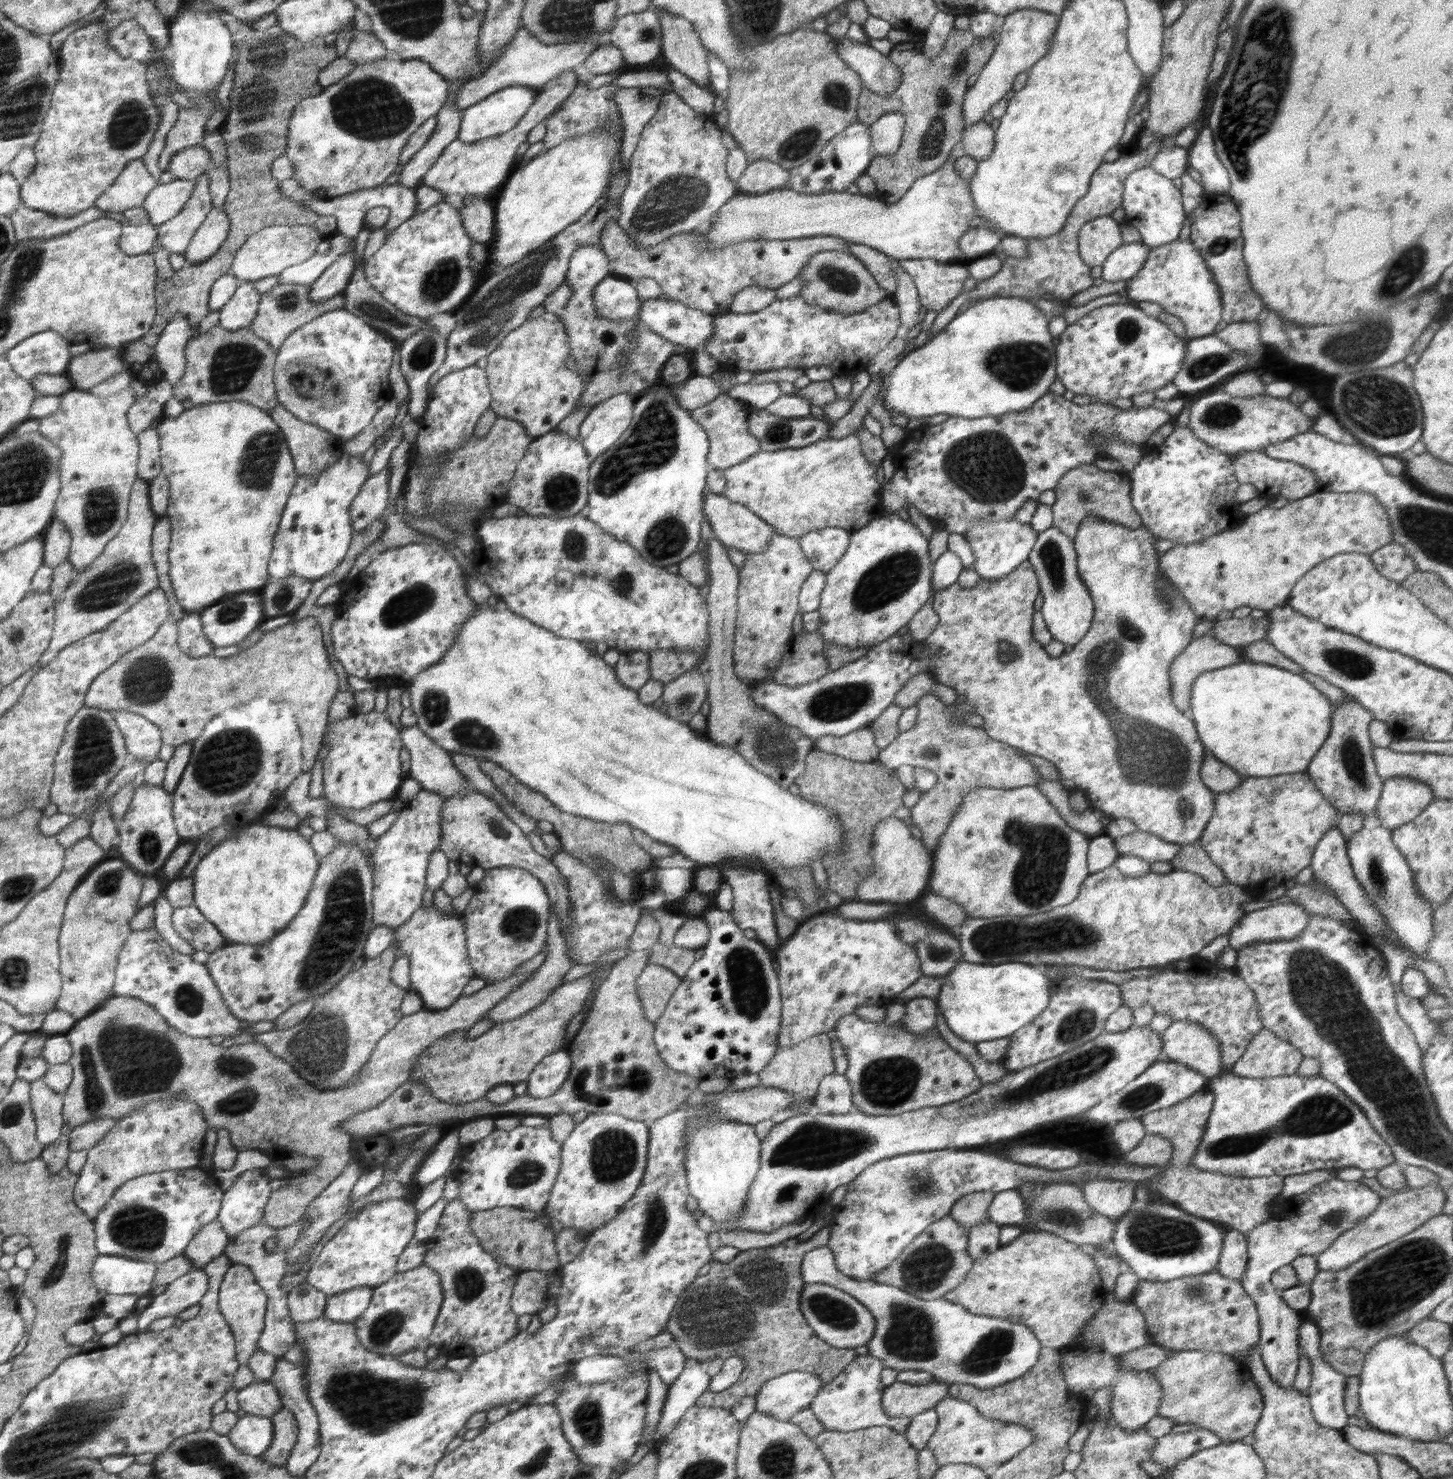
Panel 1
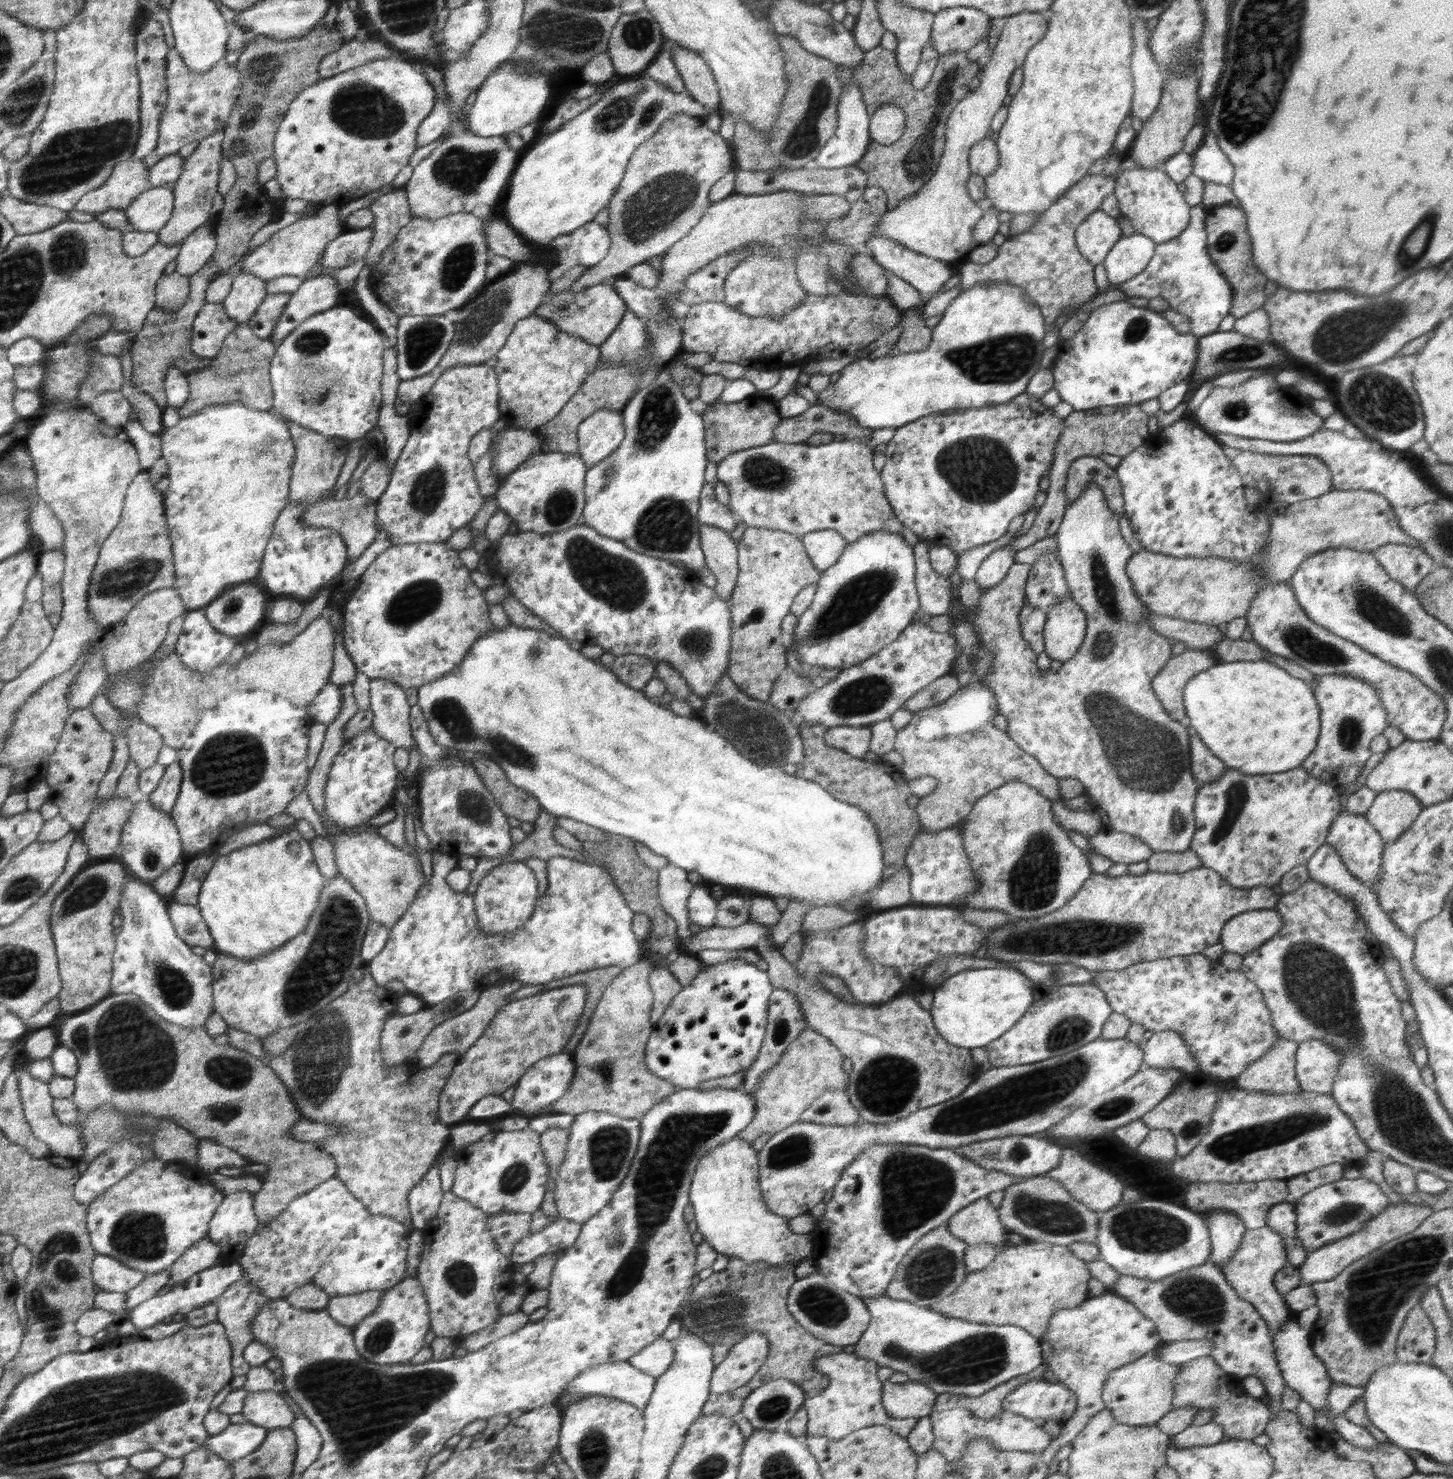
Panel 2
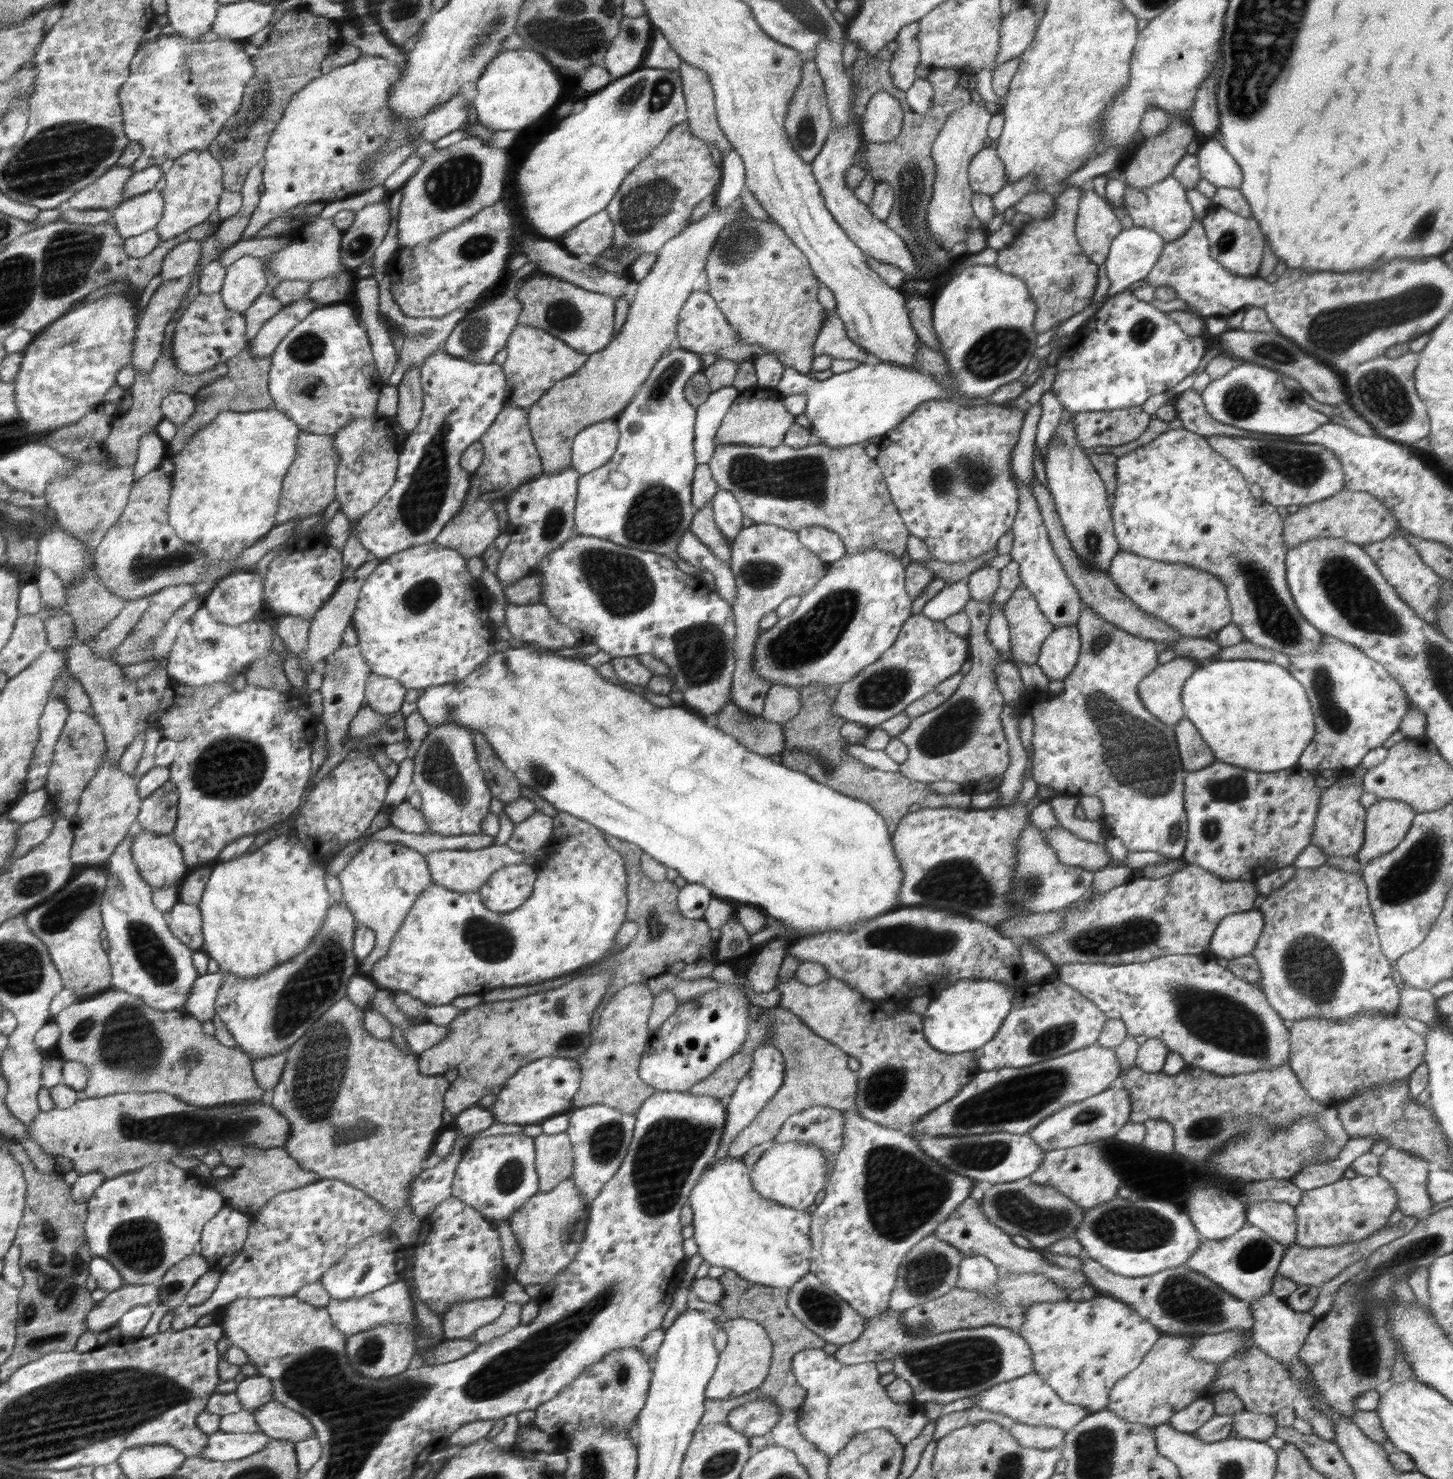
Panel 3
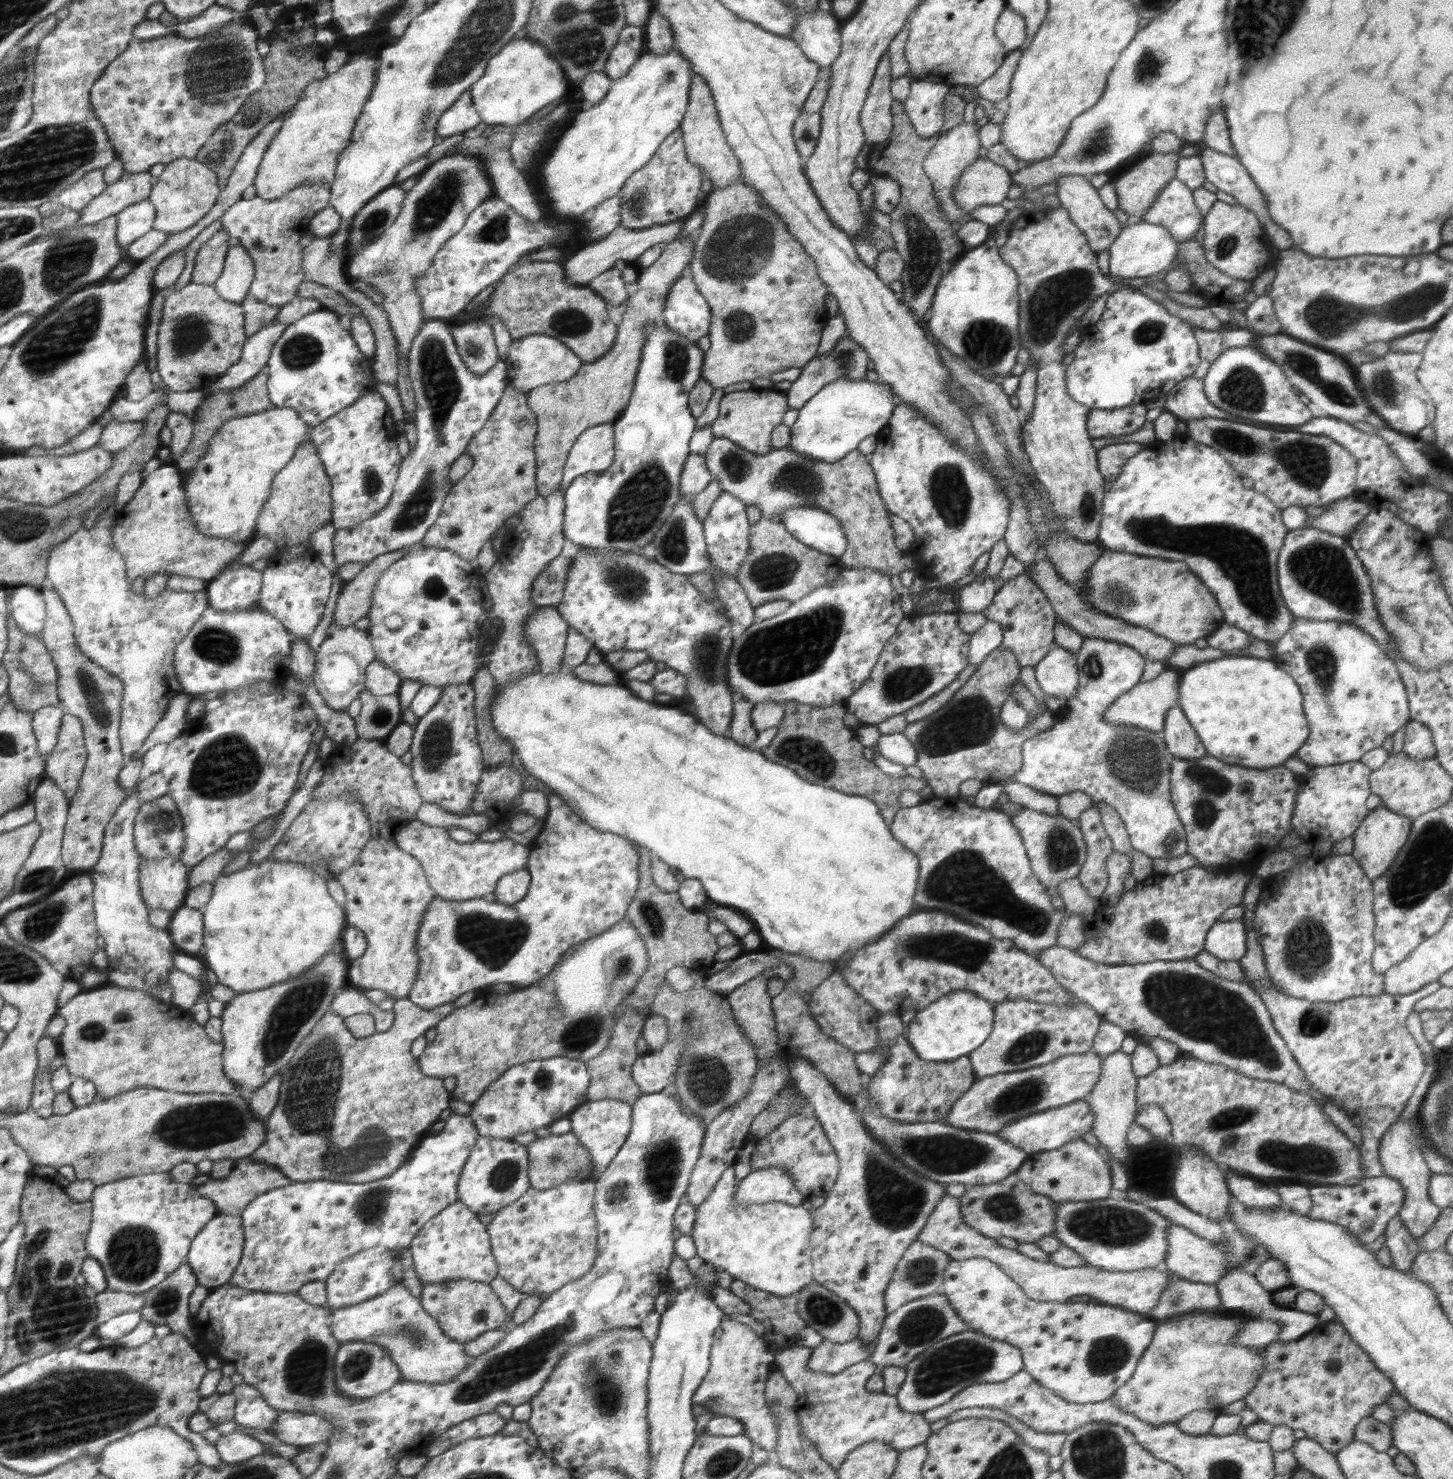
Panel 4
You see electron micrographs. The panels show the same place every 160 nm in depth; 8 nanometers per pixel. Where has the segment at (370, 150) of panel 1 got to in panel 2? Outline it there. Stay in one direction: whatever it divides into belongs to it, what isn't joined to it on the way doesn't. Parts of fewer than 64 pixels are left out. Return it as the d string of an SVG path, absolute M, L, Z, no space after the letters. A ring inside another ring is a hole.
M385 58L372 60L368 64L339 72L330 78L320 79L320 82L313 84L312 86L305 88L292 103L289 104L289 110L286 111L284 119L281 120L280 126L276 132L276 142L273 144L273 157L276 163L276 180L280 184L282 189L282 195L279 199L272 202L272 206L280 205L282 207L286 201L293 198L301 198L302 200L309 200L310 202L321 203L322 206L328 205L341 205L351 200L356 200L371 192L376 192L382 186L386 186L389 182L392 182L398 172L407 166L410 156L414 154L414 151L418 147L417 132L420 130L421 123L428 118L429 114L434 108L434 103L438 100L432 85L427 81L424 73L420 69L416 69L409 59L399 58Z

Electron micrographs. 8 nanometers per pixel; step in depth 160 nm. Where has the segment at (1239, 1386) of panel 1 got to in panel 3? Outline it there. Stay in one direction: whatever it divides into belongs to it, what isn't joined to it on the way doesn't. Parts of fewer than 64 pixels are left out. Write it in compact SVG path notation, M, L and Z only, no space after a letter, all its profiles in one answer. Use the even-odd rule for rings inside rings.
M1244 1410L1233 1415L1232 1430L1238 1437L1264 1442L1275 1435L1276 1427L1275 1417L1268 1414Z

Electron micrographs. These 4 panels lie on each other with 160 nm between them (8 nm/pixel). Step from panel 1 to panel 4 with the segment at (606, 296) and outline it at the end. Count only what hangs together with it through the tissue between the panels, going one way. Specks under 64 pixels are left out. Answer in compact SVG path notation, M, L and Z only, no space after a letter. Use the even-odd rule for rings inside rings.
M530 260L527 264L522 264L522 267L514 268L503 279L500 279L490 298L481 303L470 303L465 308L464 314L478 316L481 320L500 318L513 341L532 334L553 336L556 340L569 345L588 364L606 355L613 348L617 338L618 330L616 324L609 318L606 309L607 303L604 298L587 286L570 285L566 281L566 272L560 263Z

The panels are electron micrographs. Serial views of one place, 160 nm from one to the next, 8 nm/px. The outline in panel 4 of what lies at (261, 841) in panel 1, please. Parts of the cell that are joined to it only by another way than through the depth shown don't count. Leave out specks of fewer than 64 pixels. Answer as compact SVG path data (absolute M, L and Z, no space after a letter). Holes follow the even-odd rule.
M267 857L266 861L262 861L256 865L246 866L244 870L236 872L229 876L222 876L213 883L213 893L206 906L202 909L205 912L205 945L206 955L204 956L204 964L206 968L211 968L212 972L217 976L217 982L225 984L228 988L238 992L252 992L253 990L262 990L273 986L273 984L280 984L287 980L292 980L295 976L303 974L309 968L321 962L321 959L337 944L343 942L344 935L344 910L342 906L333 899L328 889L328 882L324 877L318 876L312 869L300 865L300 863L282 863L274 861L274 858Z

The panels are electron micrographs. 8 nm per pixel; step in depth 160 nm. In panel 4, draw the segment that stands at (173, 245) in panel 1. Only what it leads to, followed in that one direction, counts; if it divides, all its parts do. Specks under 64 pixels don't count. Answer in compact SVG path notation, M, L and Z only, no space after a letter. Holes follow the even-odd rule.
M182 158L168 163L158 183L153 186L147 199L156 205L157 216L153 228L170 235L189 230L212 210L220 199L222 188L217 180L216 170L209 165L202 164L200 160Z

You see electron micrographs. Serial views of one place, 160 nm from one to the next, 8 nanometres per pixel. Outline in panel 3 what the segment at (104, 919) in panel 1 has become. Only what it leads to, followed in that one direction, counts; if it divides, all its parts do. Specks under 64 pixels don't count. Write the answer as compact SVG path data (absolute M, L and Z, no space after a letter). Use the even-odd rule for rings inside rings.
M104 866L82 872L46 904L26 912L26 924L49 949L54 966L60 973L62 984L74 990L78 1000L112 988L112 965L109 963L100 932L104 930L101 900L108 886L109 874Z

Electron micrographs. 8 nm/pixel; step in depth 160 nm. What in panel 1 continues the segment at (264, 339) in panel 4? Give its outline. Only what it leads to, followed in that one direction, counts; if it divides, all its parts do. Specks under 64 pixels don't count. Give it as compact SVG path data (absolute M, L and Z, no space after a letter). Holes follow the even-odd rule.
M353 244L312 284L309 300L313 304L326 302L330 298L334 298L335 295L344 293L352 274L354 274L354 268L356 268L354 265L355 255L356 246Z

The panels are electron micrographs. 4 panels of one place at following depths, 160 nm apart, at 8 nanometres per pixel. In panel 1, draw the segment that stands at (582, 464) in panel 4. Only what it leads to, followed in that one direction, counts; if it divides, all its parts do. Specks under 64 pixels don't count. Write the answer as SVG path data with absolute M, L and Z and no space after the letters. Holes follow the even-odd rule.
M626 393L592 407L580 428L580 441L591 461L609 448L628 430L637 396Z

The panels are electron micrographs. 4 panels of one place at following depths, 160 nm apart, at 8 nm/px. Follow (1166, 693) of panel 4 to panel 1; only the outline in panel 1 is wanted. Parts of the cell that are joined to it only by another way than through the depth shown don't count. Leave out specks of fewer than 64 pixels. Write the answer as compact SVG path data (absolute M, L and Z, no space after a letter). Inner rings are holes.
M1211 634L1202 635L1192 642L1182 651L1180 656L1174 659L1170 665L1169 675L1171 682L1171 699L1174 706L1184 713L1189 713L1190 710L1190 693L1194 681L1202 673L1213 671L1217 668L1224 668L1231 664L1238 664L1244 661L1241 655L1240 647L1228 646L1222 641L1214 638Z

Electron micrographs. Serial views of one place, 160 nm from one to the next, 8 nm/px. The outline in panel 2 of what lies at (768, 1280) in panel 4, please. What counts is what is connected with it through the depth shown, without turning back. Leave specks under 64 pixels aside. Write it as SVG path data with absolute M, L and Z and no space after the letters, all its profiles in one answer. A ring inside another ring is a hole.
M737 1136L729 1142L717 1146L705 1154L697 1166L690 1191L690 1204L694 1209L694 1220L698 1225L697 1232L712 1249L722 1255L735 1257L746 1262L767 1262L772 1266L781 1266L785 1262L793 1262L797 1267L812 1250L811 1236L794 1234L788 1228L788 1218L778 1216L766 1208L764 1196L760 1189L760 1153L753 1148L752 1142L740 1140Z

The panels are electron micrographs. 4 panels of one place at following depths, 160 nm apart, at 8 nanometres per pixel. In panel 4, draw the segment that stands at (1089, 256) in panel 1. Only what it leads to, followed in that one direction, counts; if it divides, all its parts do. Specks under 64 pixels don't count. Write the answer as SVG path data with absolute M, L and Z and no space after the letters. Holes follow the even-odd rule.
M1080 175L1059 176L1056 180L1056 196L1069 214L1070 220L1086 235L1090 250L1096 253L1109 250L1110 245L1116 240L1116 237L1122 232L1118 219L1108 209L1100 199L1098 190L1090 183L1089 177Z

